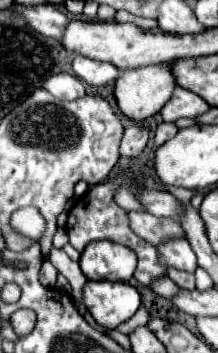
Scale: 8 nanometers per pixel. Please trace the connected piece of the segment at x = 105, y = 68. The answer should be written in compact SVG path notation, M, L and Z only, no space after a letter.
M75 56L73 70L83 82L87 82L91 86L105 86L119 76L119 70L113 64L97 62L97 60L91 60L85 56Z

